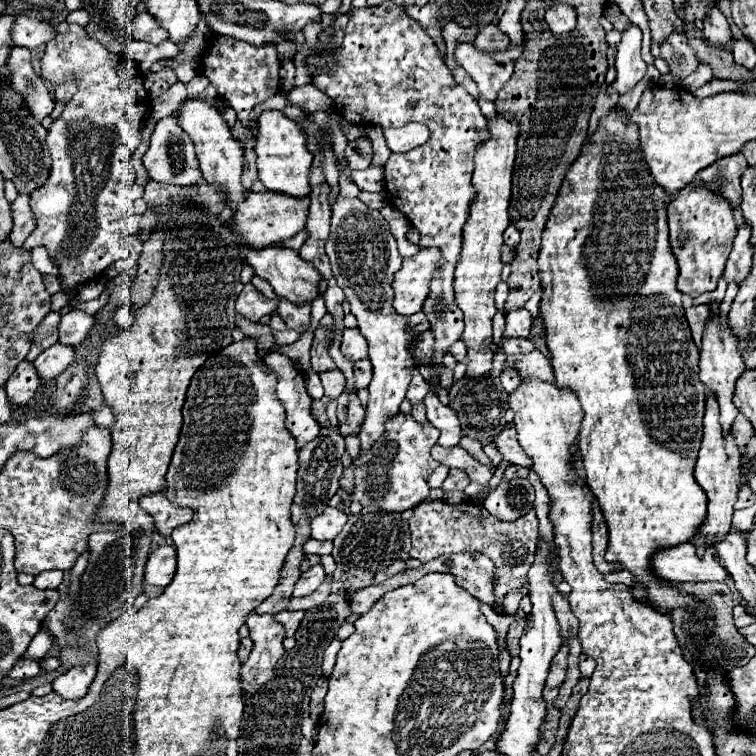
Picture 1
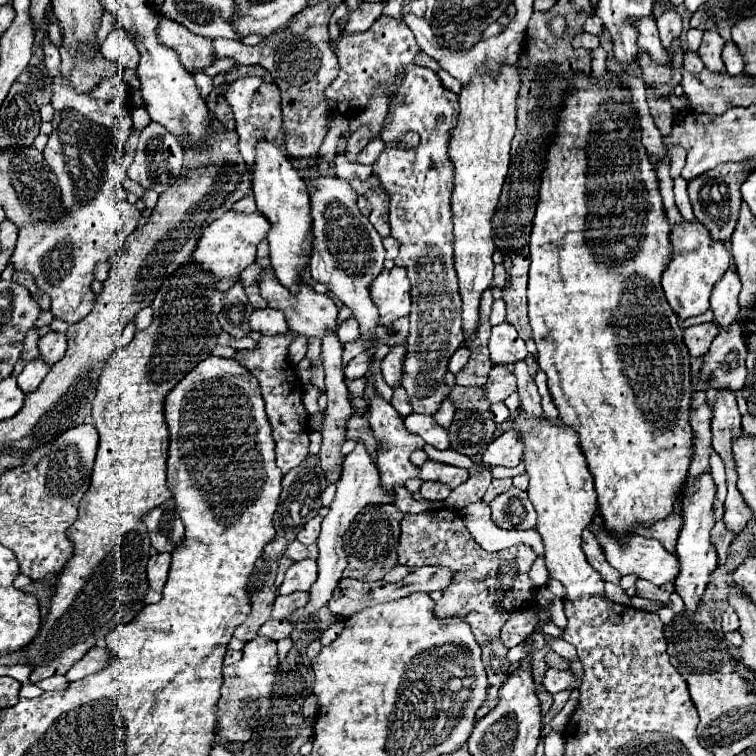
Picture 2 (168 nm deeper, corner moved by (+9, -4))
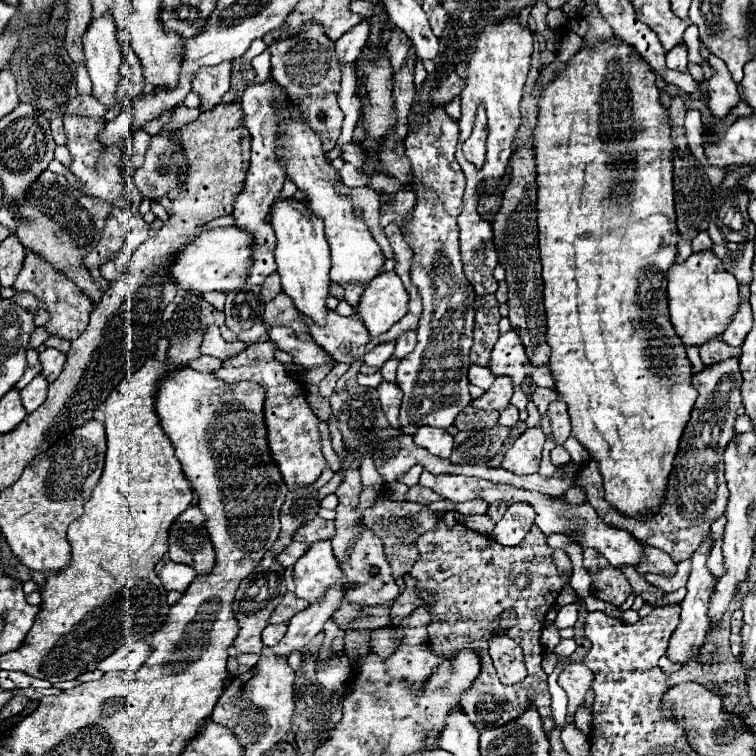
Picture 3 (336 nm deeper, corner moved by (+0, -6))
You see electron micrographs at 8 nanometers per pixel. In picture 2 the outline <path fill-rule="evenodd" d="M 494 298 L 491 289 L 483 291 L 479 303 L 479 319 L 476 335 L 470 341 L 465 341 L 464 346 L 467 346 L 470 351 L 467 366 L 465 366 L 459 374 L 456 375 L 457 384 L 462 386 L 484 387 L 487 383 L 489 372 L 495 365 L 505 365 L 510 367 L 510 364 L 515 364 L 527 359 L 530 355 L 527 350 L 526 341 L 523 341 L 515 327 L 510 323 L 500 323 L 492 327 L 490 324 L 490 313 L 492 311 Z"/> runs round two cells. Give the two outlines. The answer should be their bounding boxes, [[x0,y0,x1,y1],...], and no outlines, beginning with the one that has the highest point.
[[456,289,494,387],[488,322,530,367]]

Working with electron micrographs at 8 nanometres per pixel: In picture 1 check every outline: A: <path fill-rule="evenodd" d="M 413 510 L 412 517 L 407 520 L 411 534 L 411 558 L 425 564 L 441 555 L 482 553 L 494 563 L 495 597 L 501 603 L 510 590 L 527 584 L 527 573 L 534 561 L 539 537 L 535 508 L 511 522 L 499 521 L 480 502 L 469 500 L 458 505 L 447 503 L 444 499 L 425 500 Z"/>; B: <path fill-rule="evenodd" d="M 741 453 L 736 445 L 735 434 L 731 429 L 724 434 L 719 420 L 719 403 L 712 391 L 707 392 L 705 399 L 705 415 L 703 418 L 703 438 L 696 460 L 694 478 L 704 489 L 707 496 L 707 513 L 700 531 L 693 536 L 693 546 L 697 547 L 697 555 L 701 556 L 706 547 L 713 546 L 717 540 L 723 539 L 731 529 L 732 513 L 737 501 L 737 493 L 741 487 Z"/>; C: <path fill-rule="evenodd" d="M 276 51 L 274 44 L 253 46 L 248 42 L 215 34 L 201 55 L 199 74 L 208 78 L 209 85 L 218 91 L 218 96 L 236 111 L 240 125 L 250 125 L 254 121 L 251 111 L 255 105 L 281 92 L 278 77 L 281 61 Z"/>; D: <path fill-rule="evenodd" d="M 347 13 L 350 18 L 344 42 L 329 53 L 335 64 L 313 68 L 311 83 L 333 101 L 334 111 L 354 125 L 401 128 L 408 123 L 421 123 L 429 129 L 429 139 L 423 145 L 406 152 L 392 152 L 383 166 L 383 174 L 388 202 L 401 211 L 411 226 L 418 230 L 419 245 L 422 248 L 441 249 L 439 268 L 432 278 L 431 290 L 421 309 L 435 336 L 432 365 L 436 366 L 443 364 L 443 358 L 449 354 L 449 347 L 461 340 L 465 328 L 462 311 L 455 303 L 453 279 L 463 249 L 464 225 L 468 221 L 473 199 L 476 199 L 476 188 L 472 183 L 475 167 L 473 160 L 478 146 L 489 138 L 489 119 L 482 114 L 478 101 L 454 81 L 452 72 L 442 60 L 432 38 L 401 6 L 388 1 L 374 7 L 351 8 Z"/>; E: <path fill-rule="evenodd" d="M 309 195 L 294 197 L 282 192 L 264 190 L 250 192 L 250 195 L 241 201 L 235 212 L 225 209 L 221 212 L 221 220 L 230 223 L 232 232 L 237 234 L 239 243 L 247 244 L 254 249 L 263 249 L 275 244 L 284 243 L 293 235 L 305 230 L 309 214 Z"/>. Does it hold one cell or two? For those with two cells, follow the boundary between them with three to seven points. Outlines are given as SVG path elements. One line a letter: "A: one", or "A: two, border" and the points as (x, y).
A: one
B: one
C: one
D: one
E: one

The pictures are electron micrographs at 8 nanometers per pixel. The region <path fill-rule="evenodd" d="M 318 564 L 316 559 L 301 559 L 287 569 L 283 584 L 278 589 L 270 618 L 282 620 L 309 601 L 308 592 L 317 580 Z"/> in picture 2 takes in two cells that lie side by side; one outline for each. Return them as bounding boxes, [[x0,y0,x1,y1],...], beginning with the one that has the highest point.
[[278,559,318,595],[270,592,309,620]]

